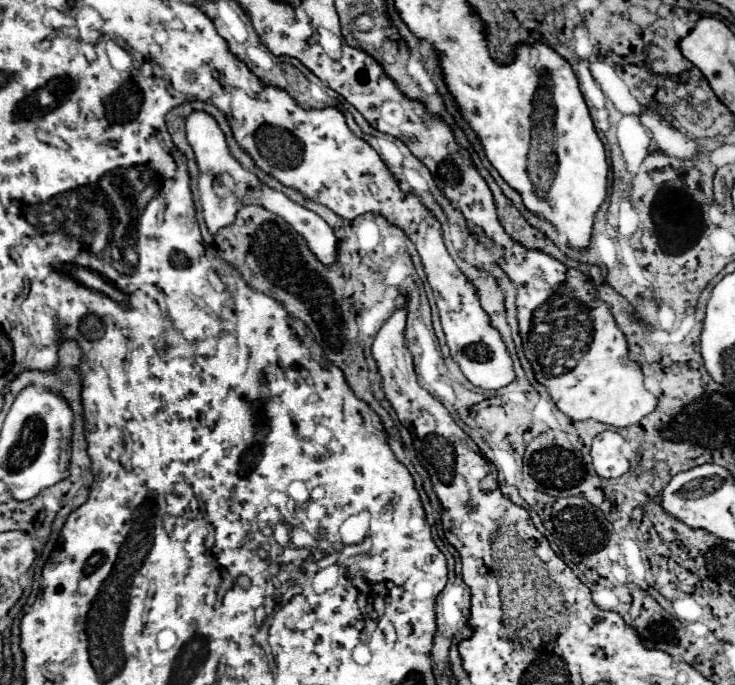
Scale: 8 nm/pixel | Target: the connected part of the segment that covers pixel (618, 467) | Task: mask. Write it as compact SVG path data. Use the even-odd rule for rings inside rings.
M601 432L591 446L593 466L599 477L618 478L630 470L629 456L637 456L641 442L629 442L619 432ZM626 439L626 442L625 442ZM625 442L625 443L623 443Z

